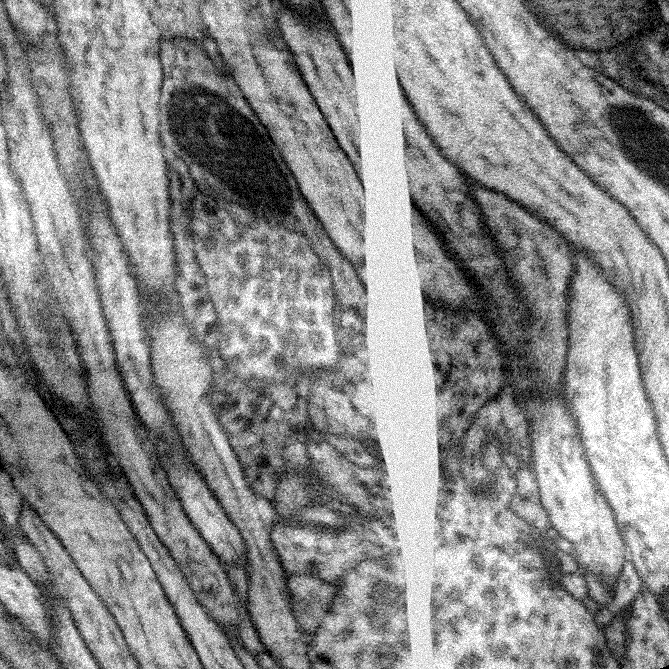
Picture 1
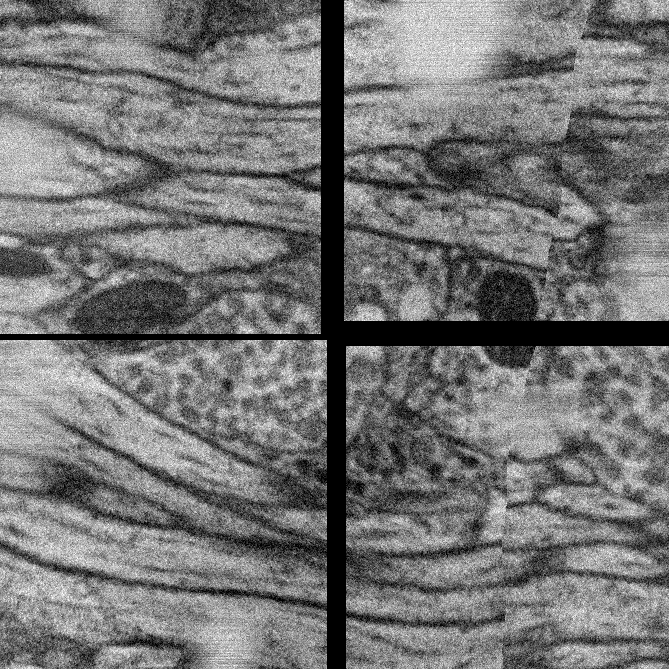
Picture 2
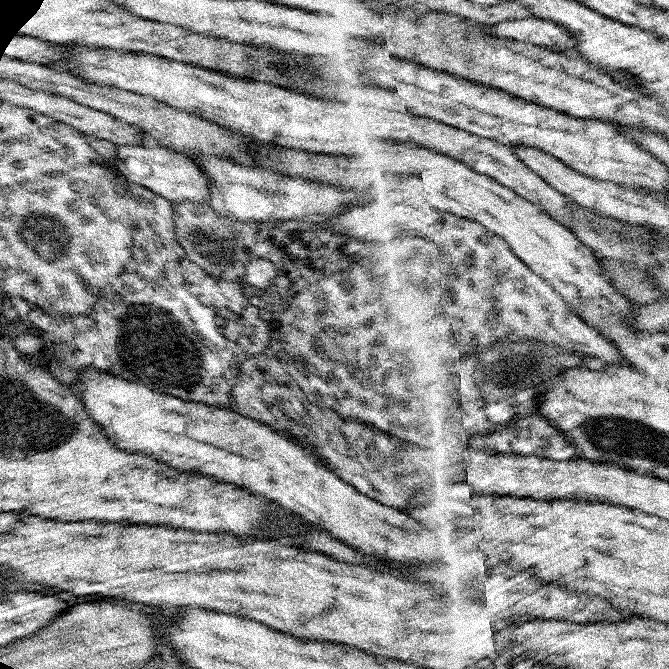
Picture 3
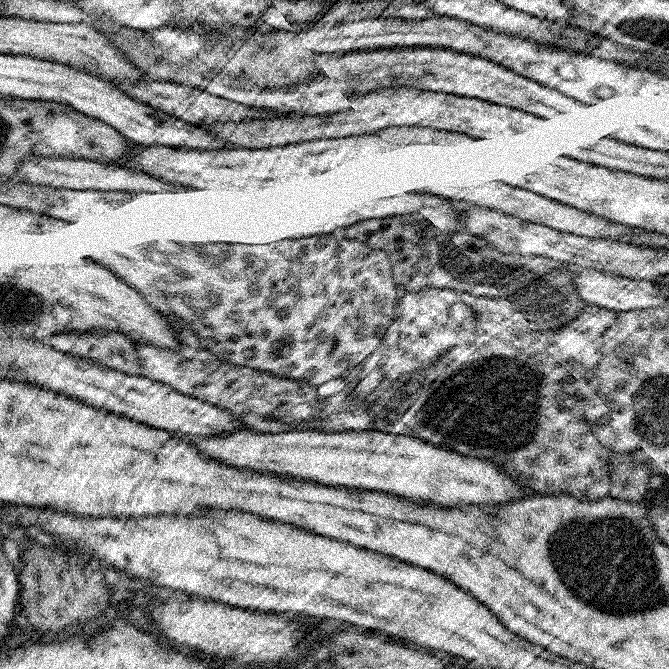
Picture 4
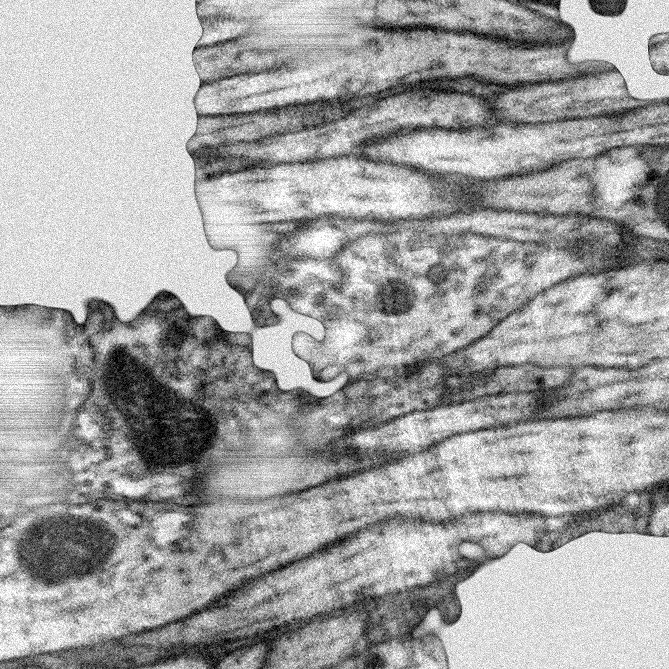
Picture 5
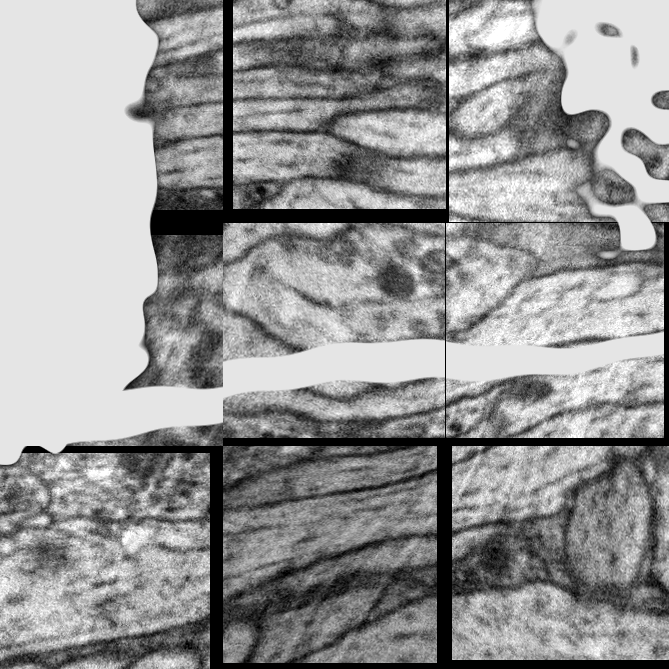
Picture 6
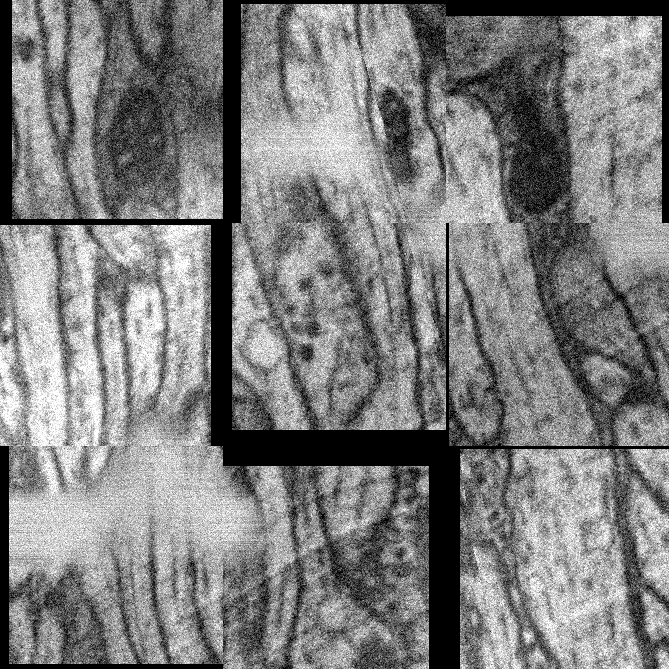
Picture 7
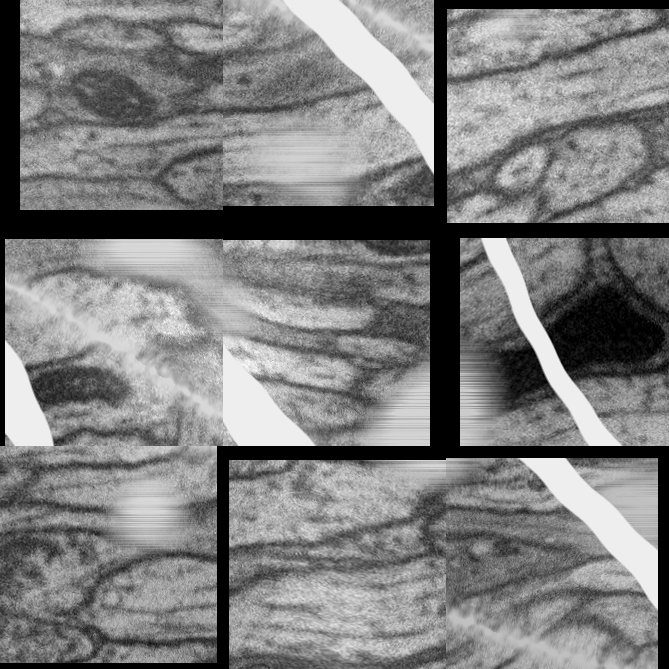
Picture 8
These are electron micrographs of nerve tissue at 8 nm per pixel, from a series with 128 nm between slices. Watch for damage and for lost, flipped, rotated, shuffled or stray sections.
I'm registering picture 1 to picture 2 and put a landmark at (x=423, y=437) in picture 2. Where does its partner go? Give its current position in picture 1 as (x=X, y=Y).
(x=292, y=454)

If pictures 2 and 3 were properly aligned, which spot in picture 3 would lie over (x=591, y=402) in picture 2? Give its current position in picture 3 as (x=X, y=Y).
(x=99, y=217)

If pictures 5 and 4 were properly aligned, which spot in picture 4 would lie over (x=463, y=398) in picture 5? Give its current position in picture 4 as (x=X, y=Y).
(x=189, y=392)

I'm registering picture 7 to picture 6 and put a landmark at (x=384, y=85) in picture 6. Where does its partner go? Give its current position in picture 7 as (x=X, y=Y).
(x=101, y=319)

